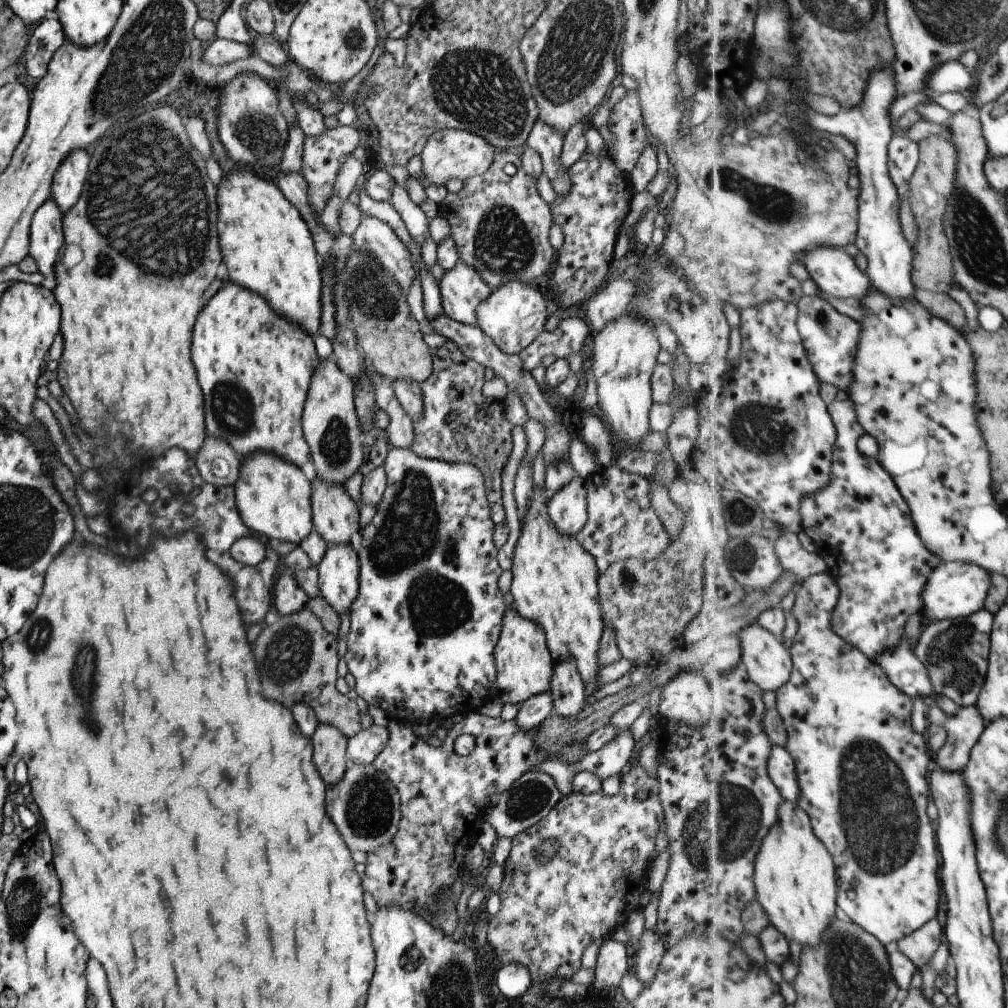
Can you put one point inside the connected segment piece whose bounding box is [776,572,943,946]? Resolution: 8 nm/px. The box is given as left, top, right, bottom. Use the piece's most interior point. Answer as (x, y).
(863, 770)

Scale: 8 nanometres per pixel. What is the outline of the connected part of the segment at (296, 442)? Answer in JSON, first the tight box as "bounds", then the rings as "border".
{"bounds":[191,277,321,468],"border":[[[225,277],[223,284],[218,292],[210,299],[208,304],[204,306],[202,313],[198,316],[198,321],[193,329],[193,340],[191,343],[191,360],[196,370],[197,380],[203,395],[203,410],[205,416],[205,430],[207,435],[226,442],[232,448],[239,458],[250,457],[257,451],[262,453],[271,453],[283,462],[295,465],[301,468],[311,460],[311,453],[306,443],[304,432],[302,429],[301,417],[303,416],[306,398],[309,392],[312,376],[314,372],[321,366],[321,359],[318,357],[314,340],[297,323],[290,324],[289,319],[284,320],[281,315],[275,314],[270,308],[268,302],[262,299],[260,295],[247,290],[241,285],[230,282]]]}

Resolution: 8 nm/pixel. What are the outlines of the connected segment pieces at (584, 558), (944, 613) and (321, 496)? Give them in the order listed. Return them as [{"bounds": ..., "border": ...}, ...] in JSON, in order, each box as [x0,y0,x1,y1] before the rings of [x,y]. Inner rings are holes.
[{"bounds":[512,486,605,696],"border":[[[534,486],[532,494],[528,497],[528,512],[526,512],[522,533],[513,553],[512,598],[516,604],[517,614],[525,620],[537,623],[542,628],[548,651],[553,656],[554,662],[572,660],[585,689],[591,691],[588,696],[592,696],[592,693],[596,693],[601,688],[598,683],[598,672],[601,669],[599,647],[605,626],[597,584],[600,576],[599,563],[581,546],[576,537],[560,535],[555,530],[547,514],[546,498],[549,496],[546,488],[541,490]]]},{"bounds":[924,561,993,621],"border":[[[963,561],[943,562],[926,586],[924,615],[933,621],[970,617],[987,607],[993,576],[984,567]]]},{"bounds":[311,476,360,546],"border":[[[317,476],[311,486],[313,531],[328,546],[350,545],[352,536],[360,532],[359,507],[345,492],[344,485],[322,483]]]}]

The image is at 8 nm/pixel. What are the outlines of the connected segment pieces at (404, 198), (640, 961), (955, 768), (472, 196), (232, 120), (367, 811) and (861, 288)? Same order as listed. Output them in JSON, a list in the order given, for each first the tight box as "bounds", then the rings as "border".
[{"bounds":[389,183,431,245],"border":[[[396,183],[391,188],[389,202],[401,217],[405,228],[408,229],[410,236],[416,243],[422,245],[428,238],[431,238],[429,220],[421,208],[411,202],[408,192],[400,184]]]},{"bounds":[636,930,666,987],"border":[[[645,930],[636,954],[636,977],[644,987],[649,986],[659,972],[666,950],[655,930]]]},{"bounds":[927,703,988,773],"border":[[[931,703],[927,712],[927,721],[928,724],[944,726],[946,732],[948,732],[948,742],[946,742],[942,750],[936,753],[936,768],[940,768],[945,772],[964,773],[965,768],[970,763],[971,753],[974,751],[975,746],[978,745],[988,726],[983,713],[980,713],[976,706],[970,706],[961,708],[957,715],[950,716],[940,706],[935,706]]]},{"bounds":[438,150,558,290],"border":[[[496,150],[494,161],[485,174],[467,179],[460,192],[448,192],[444,201],[438,204],[439,215],[450,224],[451,238],[459,251],[460,262],[475,269],[491,290],[513,281],[530,284],[556,268],[558,252],[549,242],[553,223],[550,204],[539,196],[536,181],[523,170],[521,158],[514,152]]]},{"bounds":[216,72,289,172],"border":[[[251,72],[238,74],[228,84],[222,84],[216,98],[220,109],[218,138],[234,162],[262,168],[262,172],[272,172],[281,166],[289,126],[279,109],[278,92],[271,82]]]},{"bounds":[325,764,401,853],"border":[[[373,764],[350,765],[338,785],[325,791],[326,814],[344,838],[350,853],[370,853],[391,844],[401,822],[401,800],[397,789],[386,774],[376,771]]]},{"bounds":[804,248,875,302],"border":[[[818,248],[808,254],[804,265],[819,289],[832,297],[856,298],[863,302],[875,288],[869,274],[860,270],[845,249]]]}]

